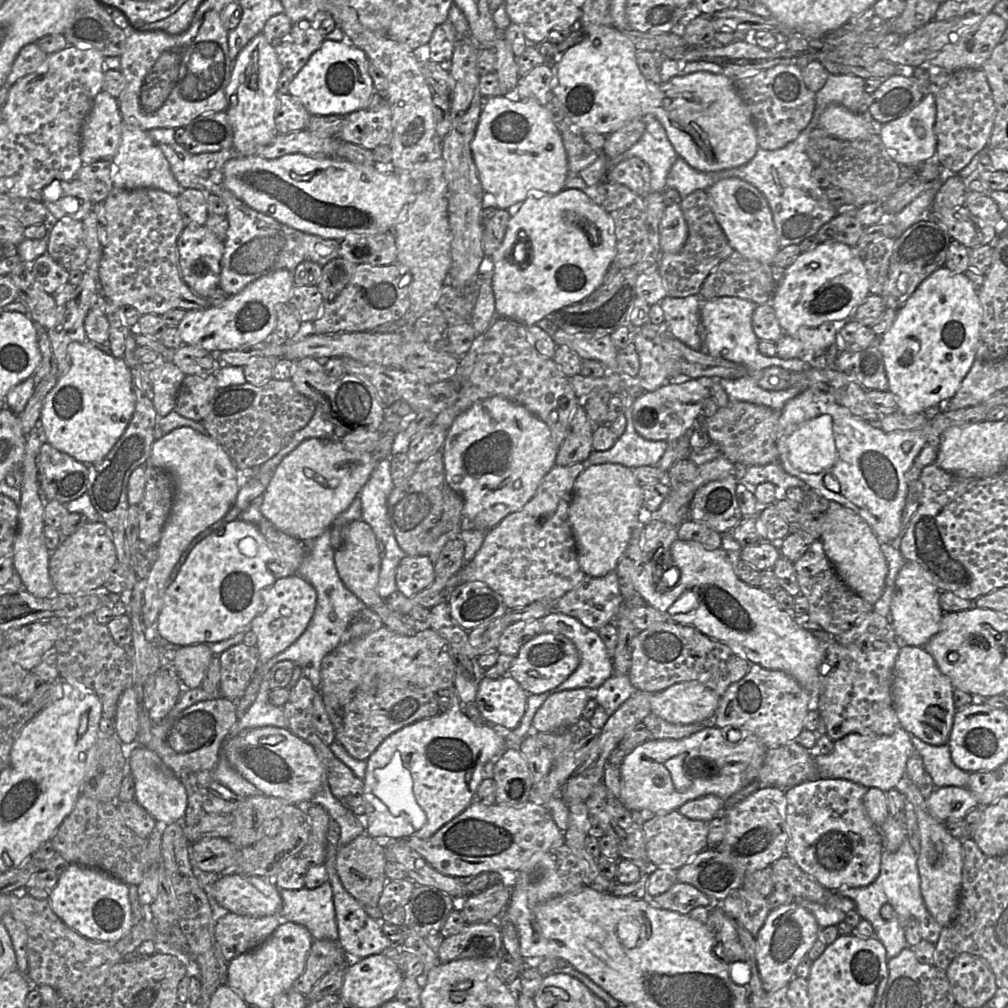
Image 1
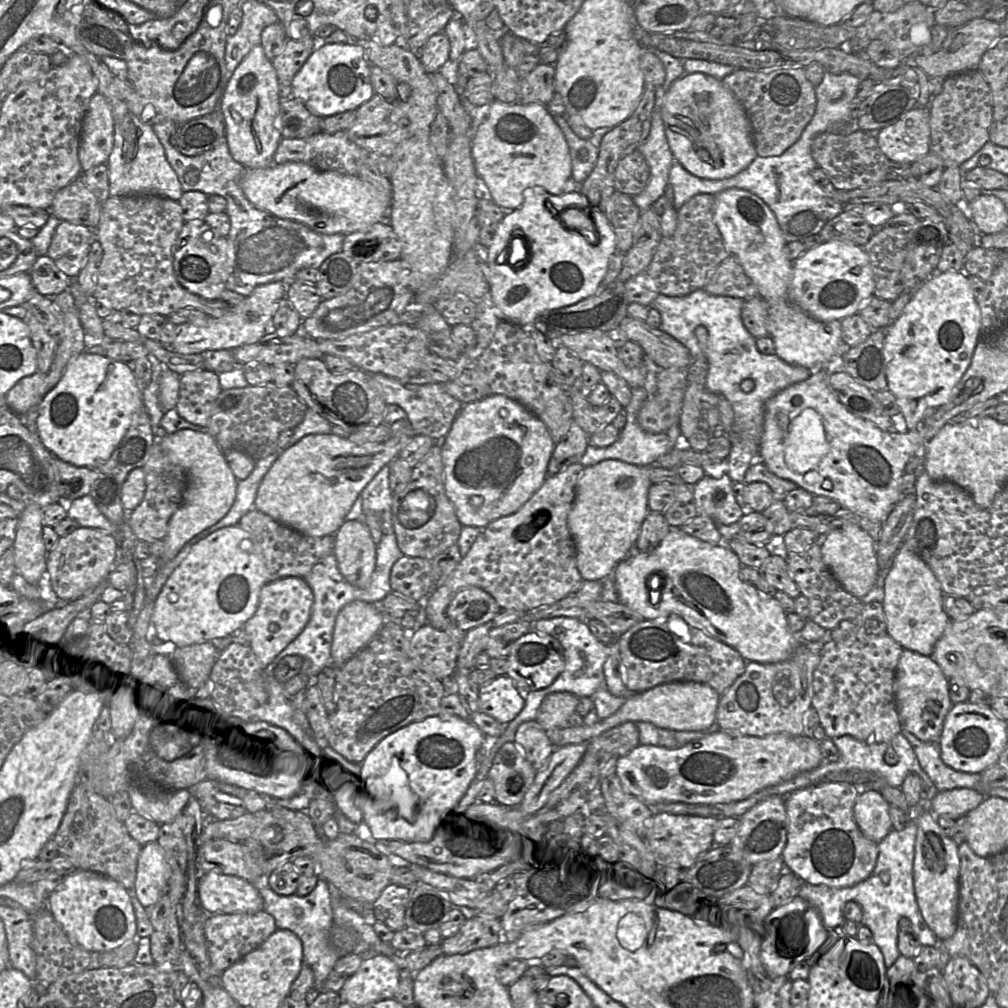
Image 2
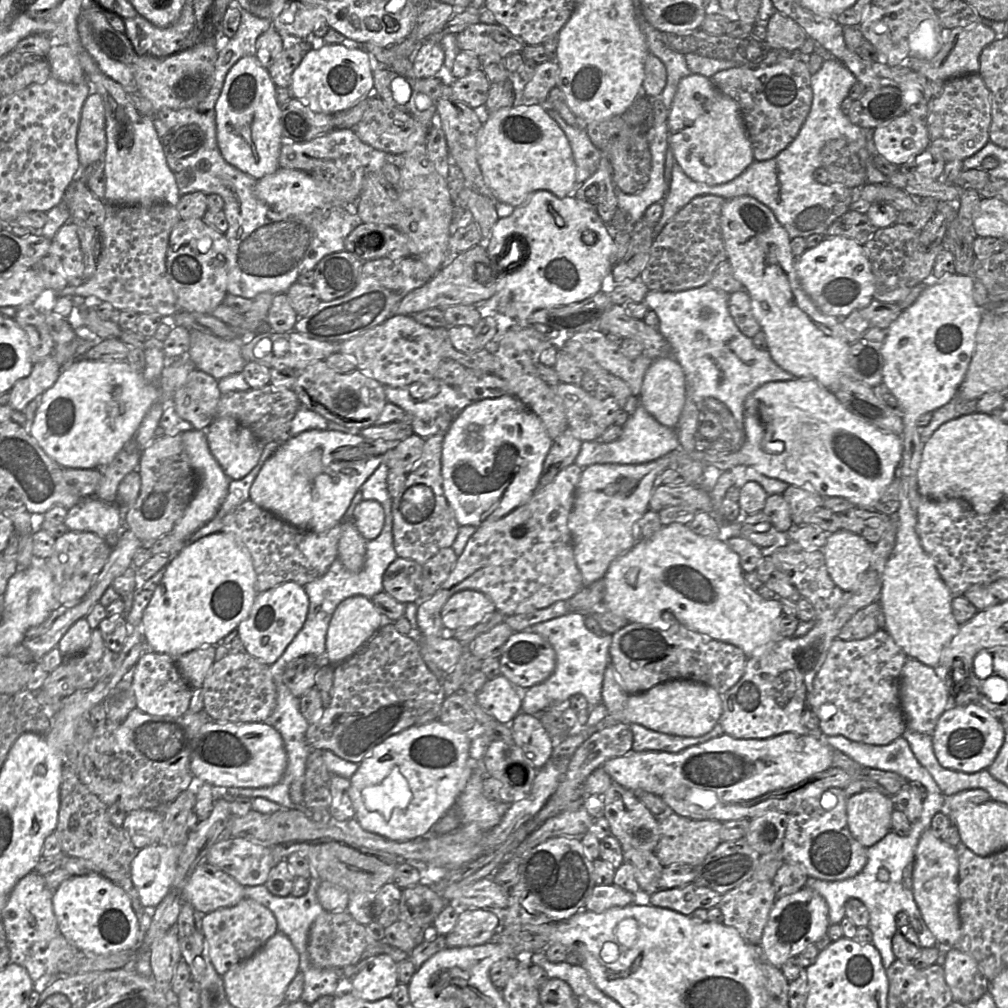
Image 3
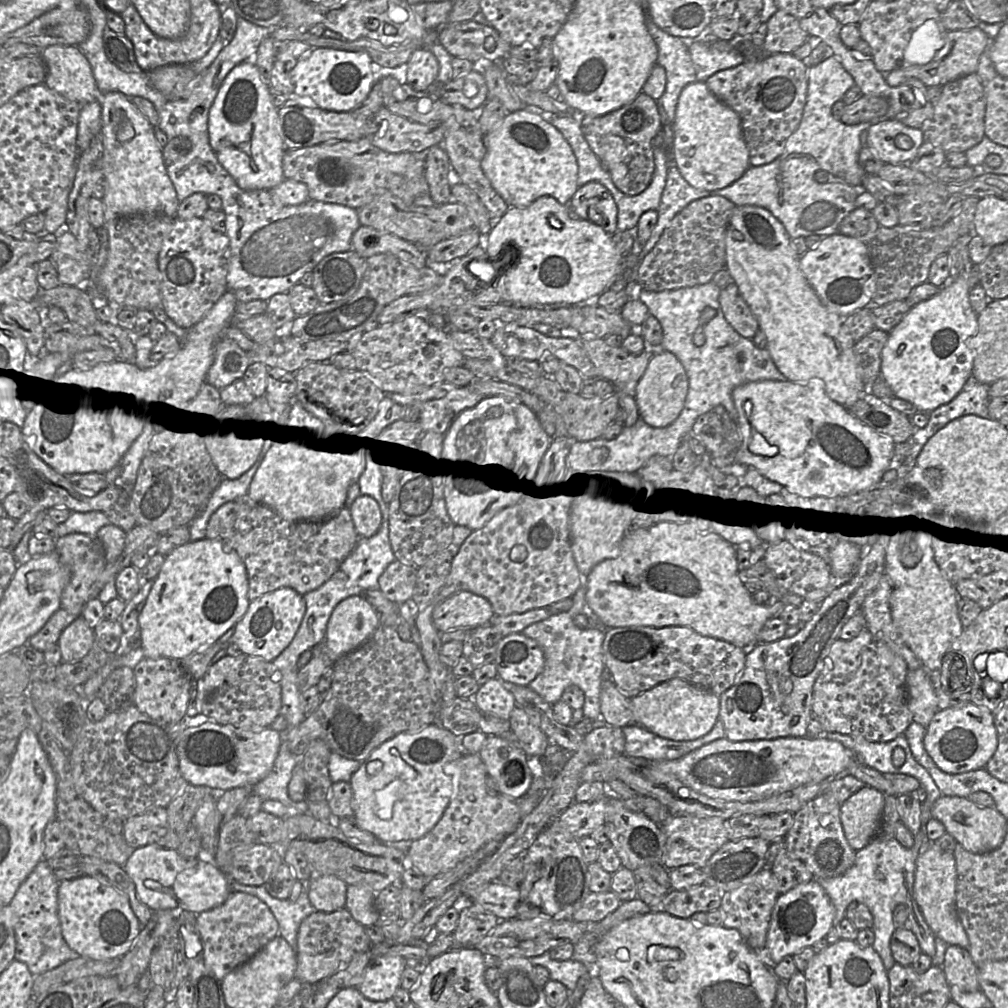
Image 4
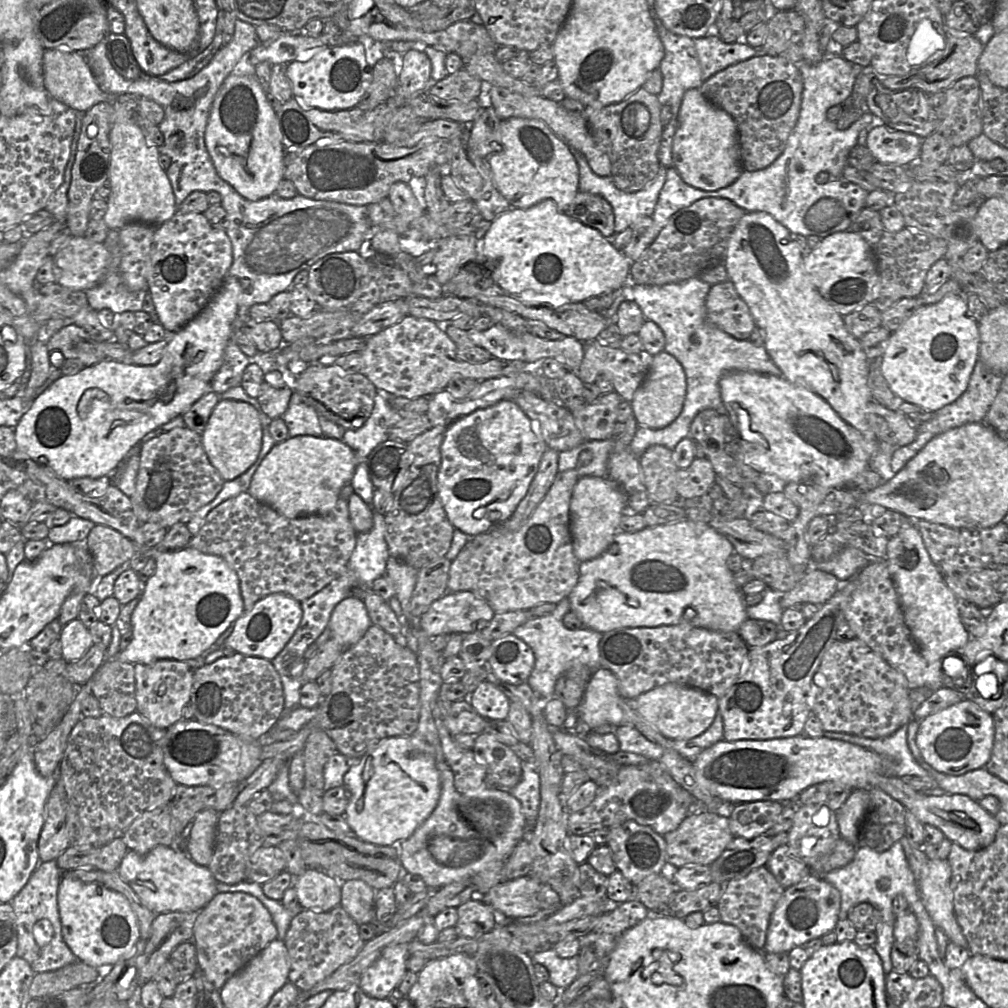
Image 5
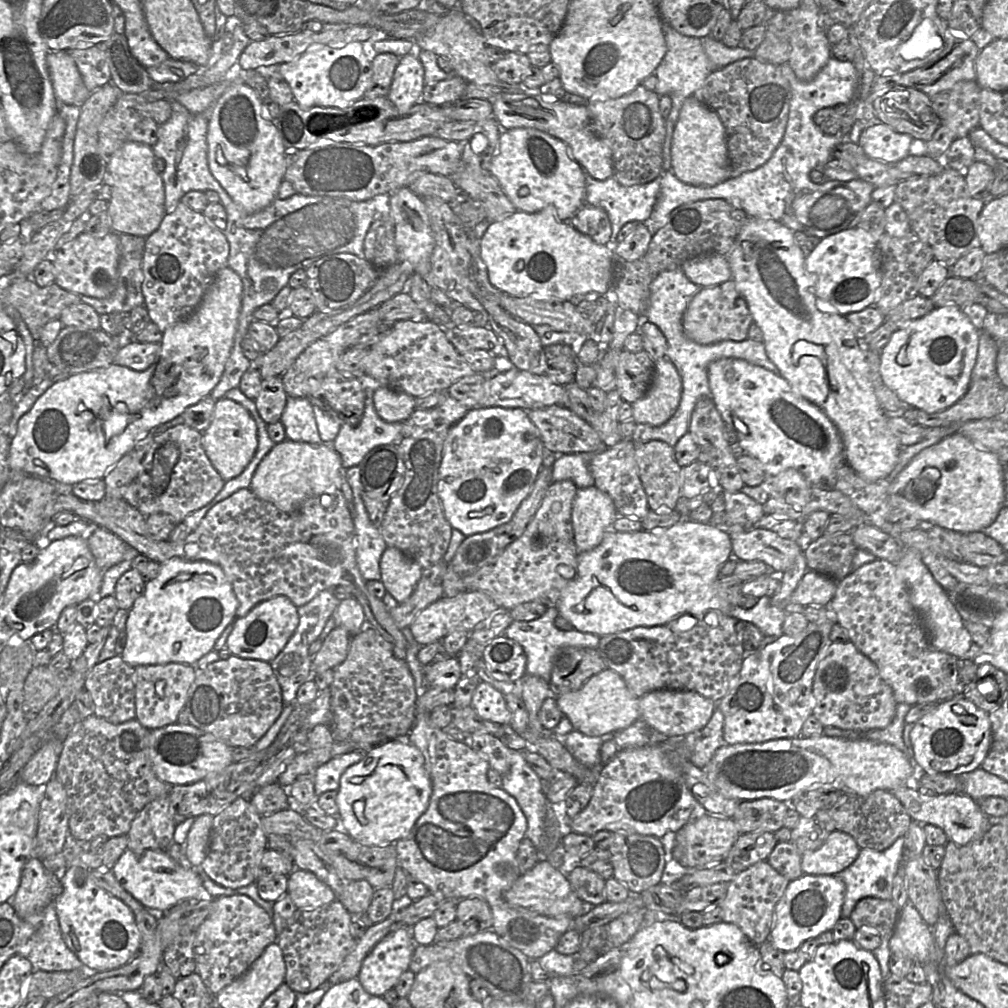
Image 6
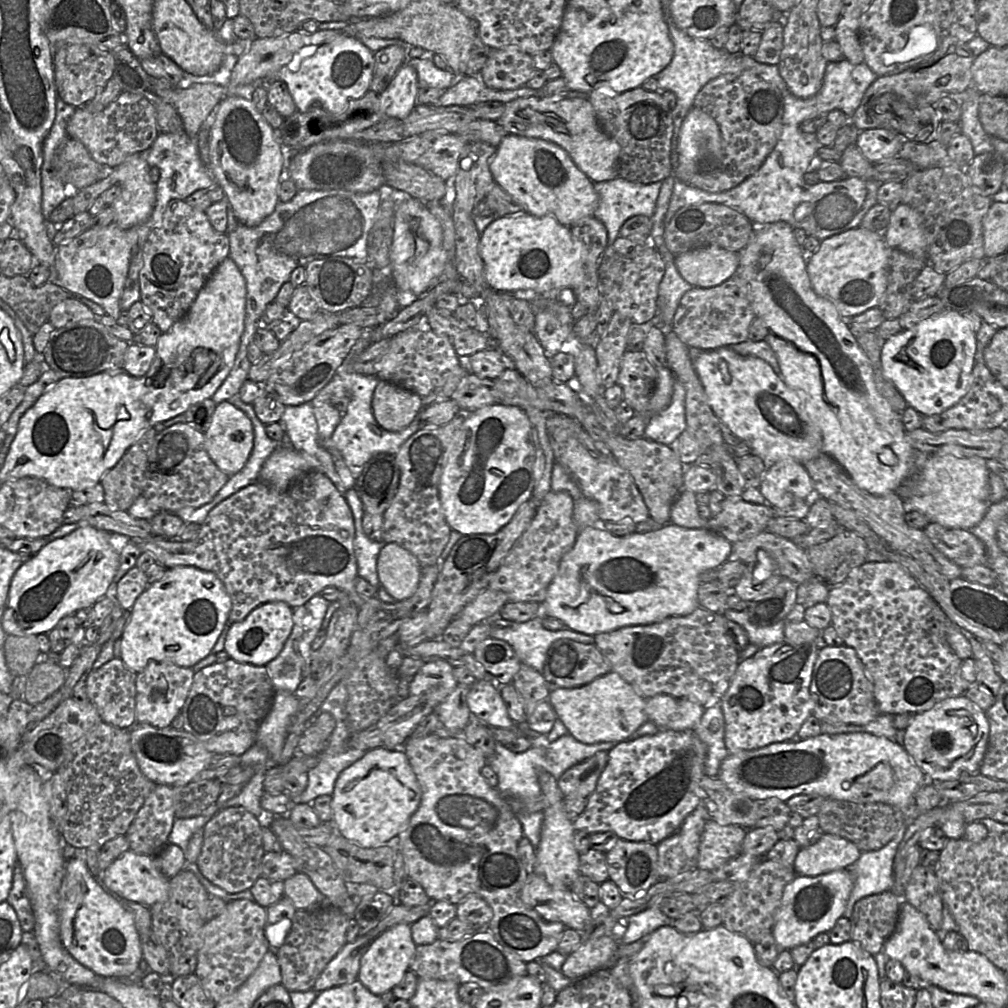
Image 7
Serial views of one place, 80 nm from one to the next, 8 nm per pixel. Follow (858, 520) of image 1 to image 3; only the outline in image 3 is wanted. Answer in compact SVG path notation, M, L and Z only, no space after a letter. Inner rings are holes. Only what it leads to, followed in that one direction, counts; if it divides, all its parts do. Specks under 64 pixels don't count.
M840 530L828 534L827 541L821 551L825 557L828 573L834 583L844 592L856 591L860 587L862 575L870 567L872 545L856 533Z

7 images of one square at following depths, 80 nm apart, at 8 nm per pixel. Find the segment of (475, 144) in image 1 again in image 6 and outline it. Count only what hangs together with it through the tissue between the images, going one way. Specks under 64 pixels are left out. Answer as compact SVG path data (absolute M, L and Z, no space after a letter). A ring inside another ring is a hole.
M535 128L501 130L499 137L499 153L491 161L490 173L516 209L535 213L553 205L558 217L570 223L573 215L585 204L585 175L582 167L572 157L567 145L558 138Z

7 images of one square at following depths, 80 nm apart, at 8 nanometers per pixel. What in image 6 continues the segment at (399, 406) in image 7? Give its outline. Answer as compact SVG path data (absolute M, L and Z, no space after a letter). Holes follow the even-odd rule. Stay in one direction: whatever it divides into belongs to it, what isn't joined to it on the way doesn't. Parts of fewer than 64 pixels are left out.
M384 385L374 391L373 401L378 415L390 423L405 421L416 409L414 396Z

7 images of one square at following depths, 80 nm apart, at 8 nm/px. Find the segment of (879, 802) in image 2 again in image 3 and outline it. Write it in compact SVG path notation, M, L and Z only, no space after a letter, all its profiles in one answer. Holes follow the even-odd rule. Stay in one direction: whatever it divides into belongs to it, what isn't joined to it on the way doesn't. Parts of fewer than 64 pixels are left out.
M865 790L848 797L847 821L852 836L865 848L876 844L891 831L893 810L892 796L877 790Z

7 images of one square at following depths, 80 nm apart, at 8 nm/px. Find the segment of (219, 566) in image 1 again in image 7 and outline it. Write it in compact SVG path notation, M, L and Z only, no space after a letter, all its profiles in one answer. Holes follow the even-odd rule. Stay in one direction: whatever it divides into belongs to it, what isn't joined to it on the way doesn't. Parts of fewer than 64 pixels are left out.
M193 566L167 568L163 577L148 585L131 608L130 620L120 638L120 658L137 674L151 661L193 667L212 653L231 609L231 598L215 573Z

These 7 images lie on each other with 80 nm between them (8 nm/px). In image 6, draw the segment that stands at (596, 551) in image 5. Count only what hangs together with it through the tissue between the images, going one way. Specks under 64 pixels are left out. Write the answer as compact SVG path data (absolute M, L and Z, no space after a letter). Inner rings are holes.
M595 486L578 488L572 506L572 527L577 551L582 553L597 547L618 517L614 502L607 493Z

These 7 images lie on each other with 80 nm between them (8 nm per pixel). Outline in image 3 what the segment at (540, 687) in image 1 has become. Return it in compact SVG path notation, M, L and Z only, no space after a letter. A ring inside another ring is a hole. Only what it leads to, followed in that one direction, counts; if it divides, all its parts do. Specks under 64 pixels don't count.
M528 630L514 632L502 648L500 671L520 692L551 676L556 653L542 636Z

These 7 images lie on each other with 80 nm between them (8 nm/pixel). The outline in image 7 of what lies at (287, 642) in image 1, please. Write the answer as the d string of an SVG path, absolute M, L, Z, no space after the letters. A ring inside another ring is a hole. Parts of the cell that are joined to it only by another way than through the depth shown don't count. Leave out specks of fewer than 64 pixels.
M282 601L263 603L253 609L244 620L231 624L224 650L238 662L265 666L280 654L293 625L291 606Z

